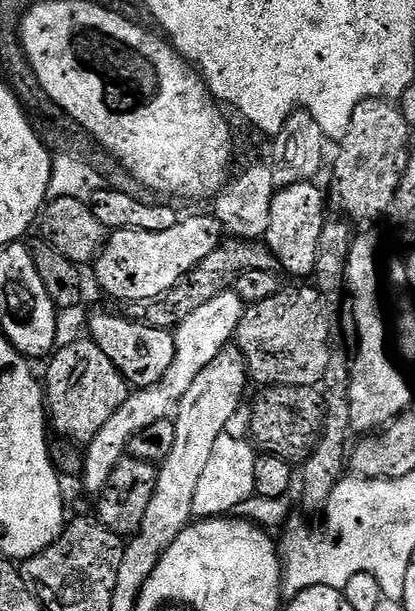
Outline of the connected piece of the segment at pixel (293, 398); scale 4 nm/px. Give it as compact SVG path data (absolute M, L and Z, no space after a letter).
M271 385L260 390L249 413L252 440L261 453L273 453L290 463L301 463L316 445L324 423L324 403L314 386Z

